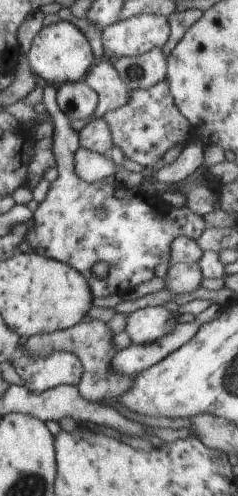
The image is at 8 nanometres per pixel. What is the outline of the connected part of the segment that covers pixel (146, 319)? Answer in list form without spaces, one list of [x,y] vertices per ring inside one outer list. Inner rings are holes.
[[[146,307],[129,315],[128,330],[132,345],[150,345],[174,333],[179,314],[162,307]]]

